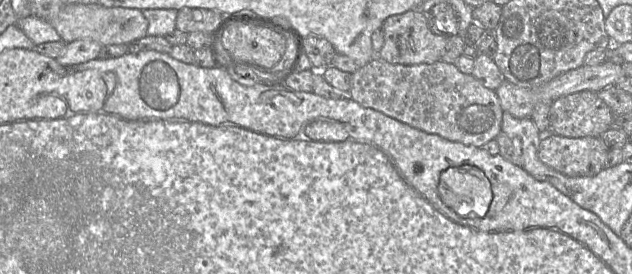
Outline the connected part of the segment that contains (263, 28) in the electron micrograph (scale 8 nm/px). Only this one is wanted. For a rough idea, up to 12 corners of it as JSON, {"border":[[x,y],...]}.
{"border":[[238,19],[217,36],[241,69],[271,69],[298,36]]}

